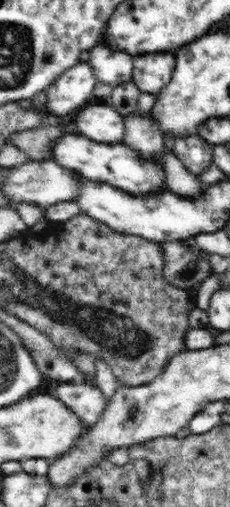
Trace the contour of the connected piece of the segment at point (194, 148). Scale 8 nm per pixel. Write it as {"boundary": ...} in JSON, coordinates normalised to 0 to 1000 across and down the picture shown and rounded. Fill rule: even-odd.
{"boundary":[[[865,266],[757,270],[752,298],[843,345],[865,347],[926,321],[922,294],[926,286]]]}

